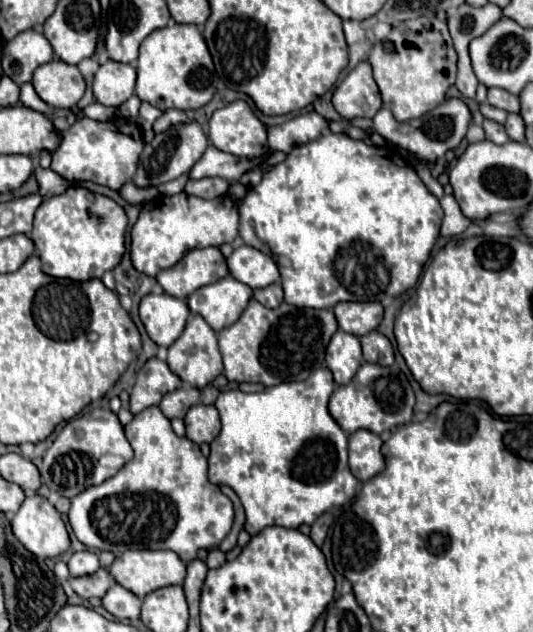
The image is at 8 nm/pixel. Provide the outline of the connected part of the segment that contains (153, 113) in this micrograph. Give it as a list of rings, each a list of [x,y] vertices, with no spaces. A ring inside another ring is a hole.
[[[142,103],[140,107],[140,117],[138,117],[138,125],[142,131],[150,131],[152,123],[162,115],[162,111],[150,103]]]

